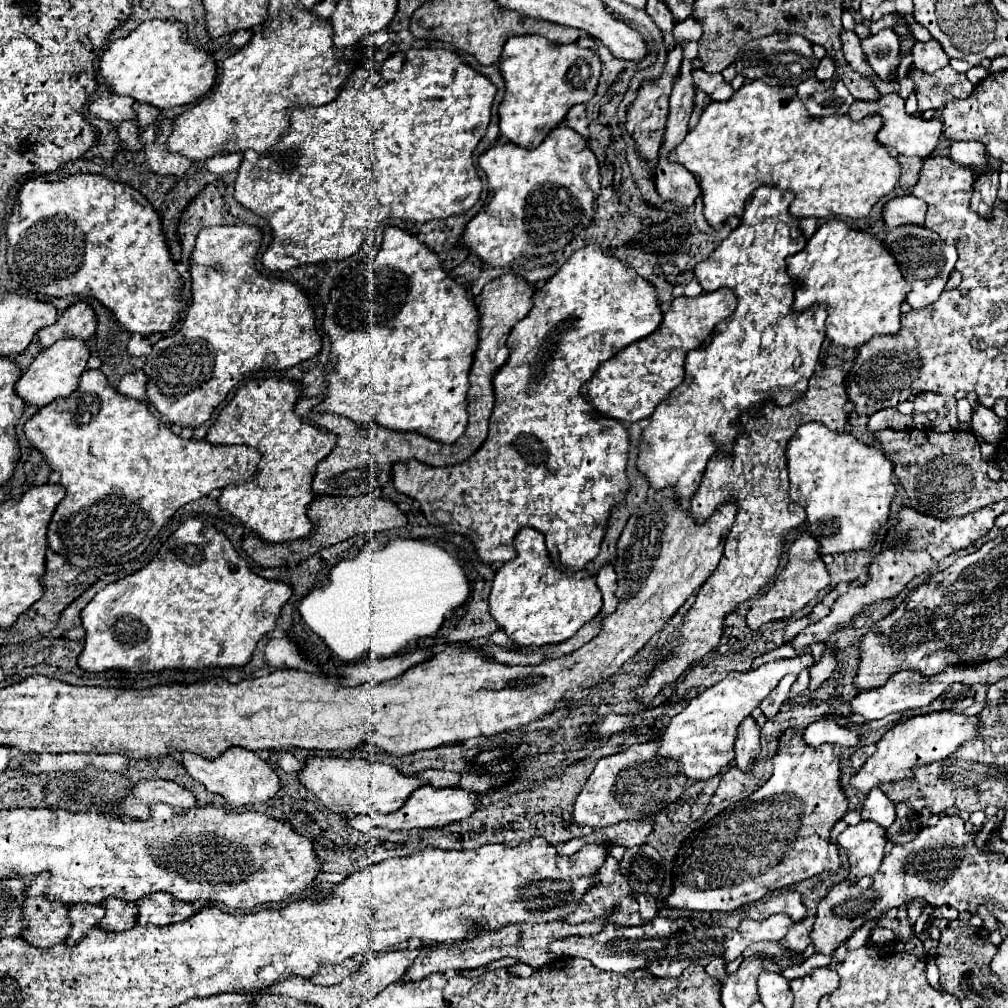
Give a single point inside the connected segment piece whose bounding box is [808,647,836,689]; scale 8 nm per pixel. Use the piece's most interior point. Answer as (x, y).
(823, 669)

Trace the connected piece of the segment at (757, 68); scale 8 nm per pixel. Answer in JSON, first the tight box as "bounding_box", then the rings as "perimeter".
{"bounding_box":[736,35,818,87],"perimeter":[[[770,35],[748,41],[736,55],[736,73],[744,79],[762,79],[768,85],[798,87],[802,81],[814,77],[818,59],[812,53],[812,43],[800,35]]]}

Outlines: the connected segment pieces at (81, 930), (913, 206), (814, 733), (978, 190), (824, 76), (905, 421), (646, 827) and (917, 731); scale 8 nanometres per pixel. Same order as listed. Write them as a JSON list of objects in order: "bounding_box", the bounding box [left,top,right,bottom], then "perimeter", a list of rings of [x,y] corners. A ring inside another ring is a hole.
[{"bounding_box":[66,903,106,945],"perimeter":[[[84,903],[72,905],[70,907],[72,929],[66,939],[66,945],[76,945],[88,933],[88,929],[92,929],[100,923],[104,913],[106,913],[106,907],[102,903],[98,903],[98,905],[84,905]]]},{"bounding_box":[882,195,926,231],"perimeter":[[[912,195],[894,197],[894,199],[886,201],[882,207],[882,219],[884,219],[886,231],[894,229],[896,225],[906,225],[906,223],[924,225],[924,215],[926,215],[924,201],[920,201]]]},{"bounding_box":[802,719,858,747],"perimeter":[[[826,719],[810,723],[802,733],[802,741],[810,747],[820,747],[824,743],[834,747],[854,747],[858,743],[858,737],[858,731],[848,731],[844,727],[838,727],[836,721]]]},{"bounding_box":[972,173,998,217],"perimeter":[[[984,173],[980,181],[974,183],[974,195],[972,195],[972,209],[980,217],[990,217],[996,201],[996,191],[998,191],[998,173]]]},{"bounding_box":[816,55,834,81],"perimeter":[[[826,55],[826,57],[820,61],[818,69],[816,69],[816,79],[828,81],[830,77],[834,77],[834,63],[832,63],[832,59]]]},{"bounding_box":[868,409,912,431],"perimeter":[[[882,409],[878,415],[872,415],[868,419],[870,431],[880,431],[880,429],[906,431],[910,427],[912,427],[912,415],[902,415],[898,409]]]},{"bounding_box":[616,819,654,847],"perimeter":[[[640,819],[634,823],[618,823],[616,825],[616,845],[624,845],[624,847],[634,847],[634,845],[642,845],[646,843],[646,837],[650,835],[654,827],[652,819]]]},{"bounding_box":[850,711,976,793],"perimeter":[[[934,711],[926,715],[914,715],[902,723],[896,723],[880,741],[878,749],[868,761],[860,767],[858,773],[850,777],[850,787],[862,793],[868,793],[872,787],[880,787],[882,783],[890,781],[900,781],[900,779],[910,779],[914,777],[916,767],[932,765],[936,761],[948,759],[960,745],[972,737],[976,737],[976,717],[966,717],[966,715],[956,715],[948,711]]]}]

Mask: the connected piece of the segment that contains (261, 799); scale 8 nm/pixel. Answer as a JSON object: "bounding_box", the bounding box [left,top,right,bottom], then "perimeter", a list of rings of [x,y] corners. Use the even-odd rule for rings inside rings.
{"bounding_box":[182,747,280,809],"perimeter":[[[232,747],[212,761],[200,755],[182,753],[182,763],[194,781],[202,783],[210,793],[222,795],[232,809],[240,809],[254,803],[266,803],[280,791],[280,779],[276,771],[264,759],[260,759],[258,753],[242,747]]]}

